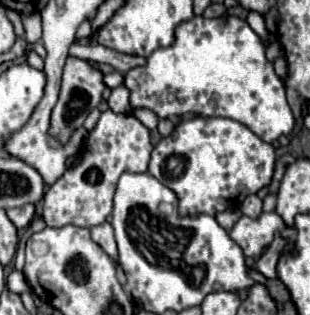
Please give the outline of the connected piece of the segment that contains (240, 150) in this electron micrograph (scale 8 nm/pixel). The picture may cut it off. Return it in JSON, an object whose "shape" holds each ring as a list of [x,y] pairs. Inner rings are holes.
{"shape":[[[230,118],[182,120],[152,152],[148,172],[178,196],[180,216],[210,214],[238,208],[242,200],[272,182],[276,154],[254,132]]]}

